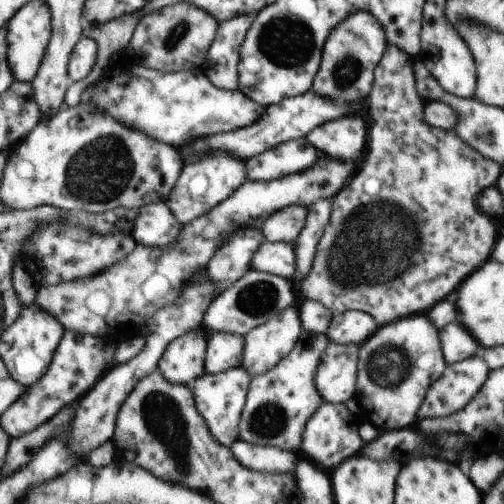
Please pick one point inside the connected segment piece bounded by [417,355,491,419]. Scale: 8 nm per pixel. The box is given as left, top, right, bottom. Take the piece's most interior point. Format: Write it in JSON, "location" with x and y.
{"location":[460,382]}

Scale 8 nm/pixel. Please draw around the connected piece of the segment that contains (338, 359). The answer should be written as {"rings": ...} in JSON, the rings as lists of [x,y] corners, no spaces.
{"rings":[[[330,342],[320,357],[315,376],[316,388],[324,402],[342,404],[356,397],[358,353],[357,344]]]}

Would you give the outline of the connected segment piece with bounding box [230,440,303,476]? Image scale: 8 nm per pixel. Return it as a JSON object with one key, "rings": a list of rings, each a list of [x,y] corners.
{"rings":[[[246,441],[236,442],[230,446],[232,454],[240,464],[244,464],[248,470],[258,470],[258,472],[286,472],[286,474],[296,474],[300,453],[285,451],[278,447],[265,447],[262,445],[248,444]]]}

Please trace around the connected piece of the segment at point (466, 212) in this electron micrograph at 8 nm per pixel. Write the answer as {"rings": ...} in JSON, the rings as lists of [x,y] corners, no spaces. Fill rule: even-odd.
{"rings":[[[388,45],[377,64],[374,88],[368,96],[368,112],[374,120],[368,136],[368,156],[348,186],[332,198],[331,217],[318,242],[312,268],[300,283],[304,299],[322,303],[334,315],[351,310],[367,312],[379,327],[430,310],[490,259],[496,246],[496,228],[478,210],[478,196],[484,188],[496,184],[502,166],[472,150],[456,132],[426,124],[423,98],[416,92],[412,74],[413,59],[402,49]],[[384,236],[392,236],[392,240],[388,244],[374,240]]]}

